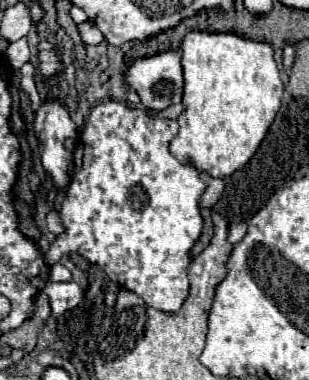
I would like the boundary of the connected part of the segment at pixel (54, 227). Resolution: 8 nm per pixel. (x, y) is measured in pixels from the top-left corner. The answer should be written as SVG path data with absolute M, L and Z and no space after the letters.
M49 211L47 213L47 229L49 229L49 233L53 233L55 237L59 237L61 233L65 233L65 227L63 227L63 223L61 223L61 217L59 217L59 211Z

